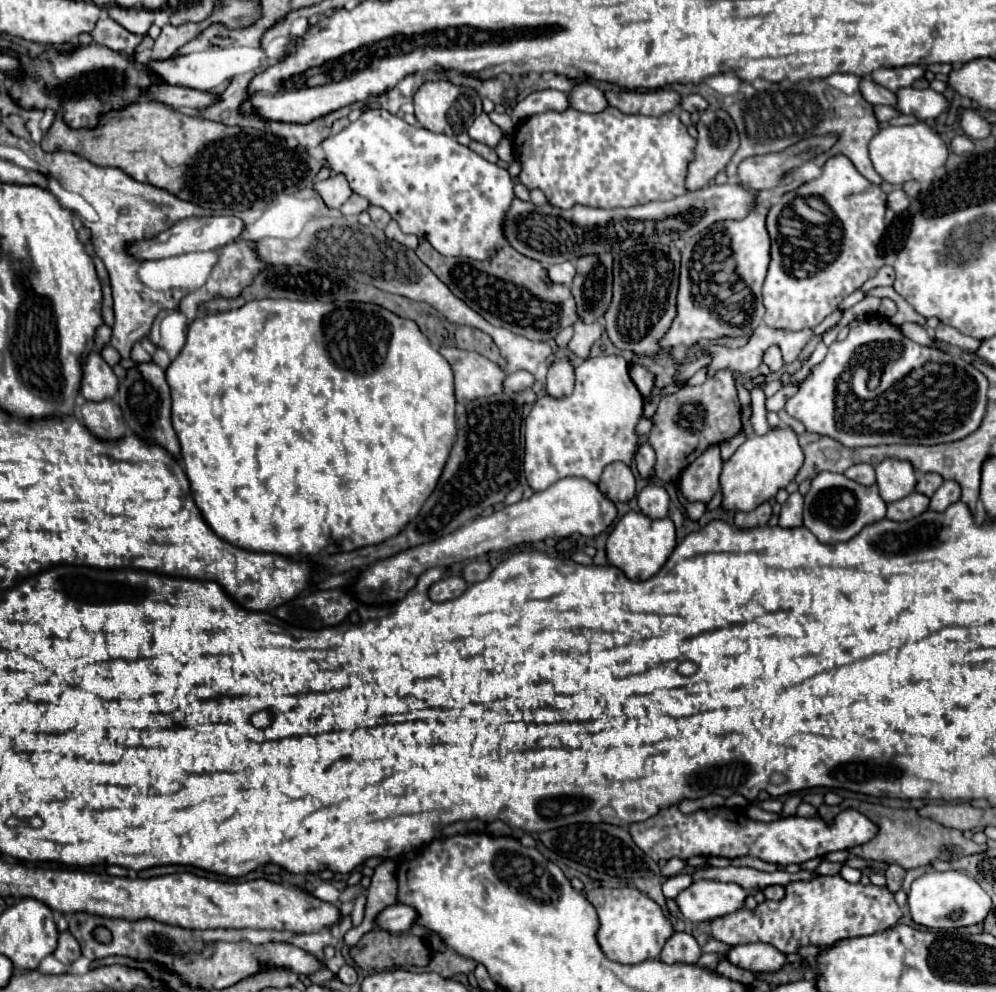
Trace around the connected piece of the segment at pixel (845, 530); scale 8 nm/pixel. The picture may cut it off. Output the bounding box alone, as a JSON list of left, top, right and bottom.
[804,471,886,545]

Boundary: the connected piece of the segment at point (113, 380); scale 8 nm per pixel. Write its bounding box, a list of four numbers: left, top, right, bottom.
[80,351,118,401]

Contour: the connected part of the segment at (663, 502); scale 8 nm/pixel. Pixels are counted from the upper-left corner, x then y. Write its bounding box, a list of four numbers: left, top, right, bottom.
[638,483,670,519]

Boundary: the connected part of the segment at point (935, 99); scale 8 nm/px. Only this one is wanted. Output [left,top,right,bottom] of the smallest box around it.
[896,87,950,119]

